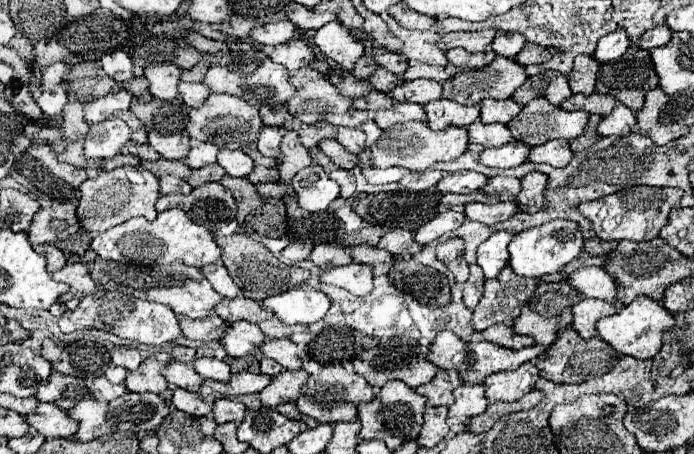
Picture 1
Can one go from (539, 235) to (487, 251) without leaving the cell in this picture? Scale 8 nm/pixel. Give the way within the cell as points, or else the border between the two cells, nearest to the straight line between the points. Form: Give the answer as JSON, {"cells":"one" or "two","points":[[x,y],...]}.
{"cells":"two","points":[[508,265],[510,259],[508,248],[511,244],[512,238],[514,238],[515,236],[515,233]]}

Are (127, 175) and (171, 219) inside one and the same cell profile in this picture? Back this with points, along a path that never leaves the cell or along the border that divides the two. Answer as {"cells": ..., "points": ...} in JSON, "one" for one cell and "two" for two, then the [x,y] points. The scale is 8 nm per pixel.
{"cells":"two","points":[[99,233],[105,232],[135,217],[144,217],[146,220],[153,222],[159,213]]}

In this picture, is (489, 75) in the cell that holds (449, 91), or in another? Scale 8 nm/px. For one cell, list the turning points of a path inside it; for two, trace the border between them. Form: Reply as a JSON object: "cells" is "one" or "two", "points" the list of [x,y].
{"cells":"one","points":[[468,81]]}

